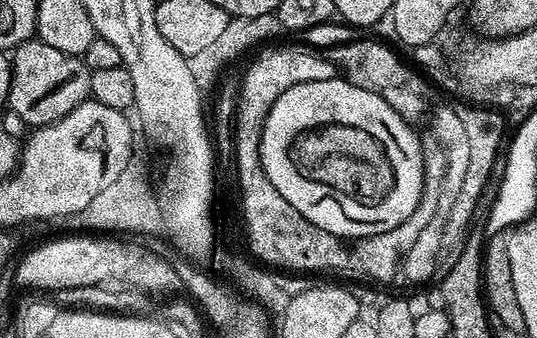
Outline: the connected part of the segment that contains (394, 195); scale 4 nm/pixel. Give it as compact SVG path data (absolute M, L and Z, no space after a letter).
M343 76L297 84L278 96L269 115L264 119L260 148L261 166L265 176L270 180L270 184L274 184L274 188L278 188L278 192L282 192L286 204L298 208L298 212L302 216L306 216L306 220L310 220L310 224L318 224L318 228L349 240L390 232L390 228L398 228L398 224L402 224L402 220L406 220L410 216L410 212L414 212L414 208L418 208L418 200L424 191L426 151L420 147L420 138L412 131L412 126L413 123L409 119L403 118L398 112L394 112L394 108L390 108L390 104L386 104L386 100L382 100L382 96L361 86L350 84L348 79Z

